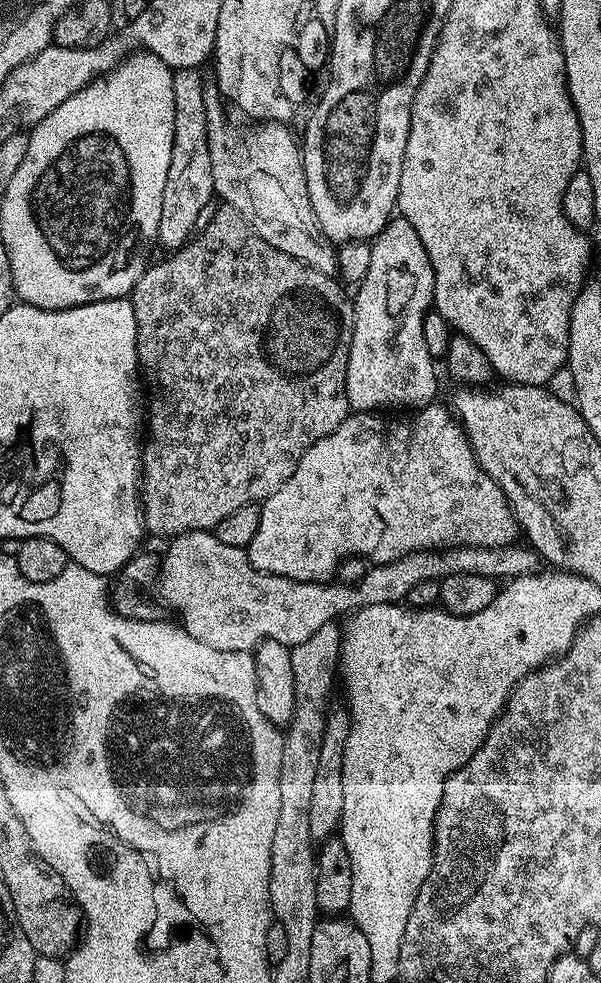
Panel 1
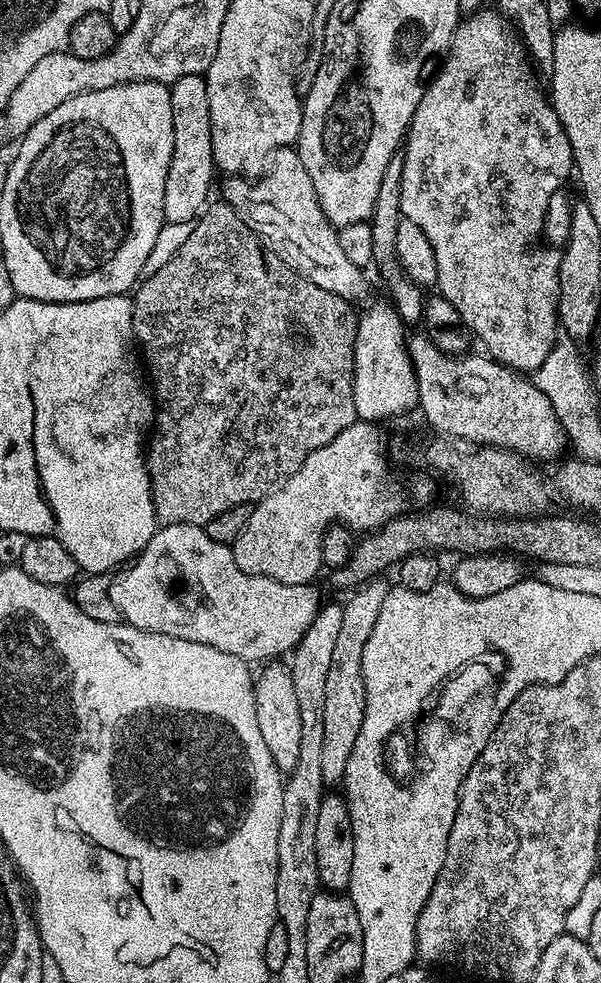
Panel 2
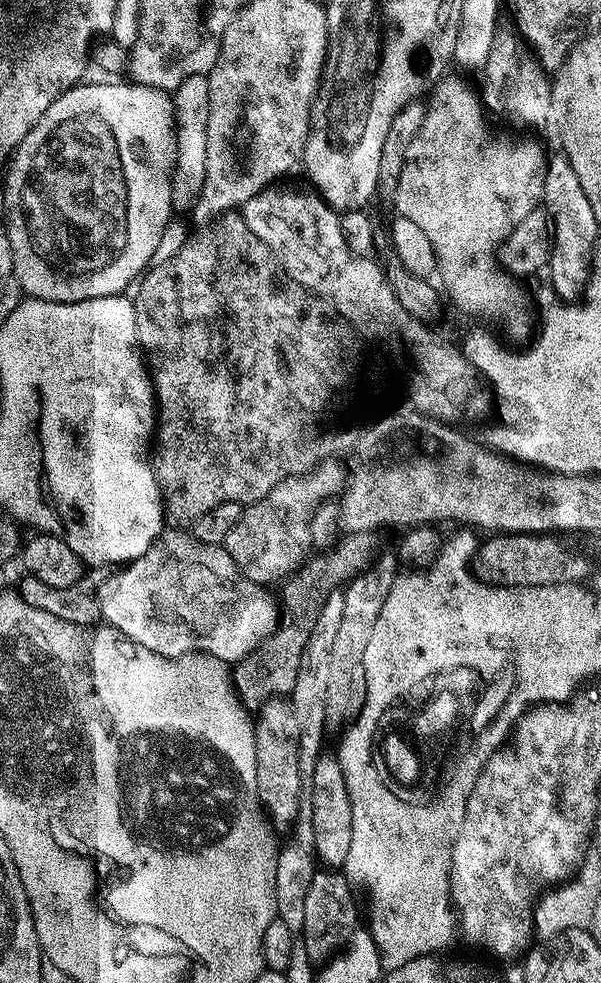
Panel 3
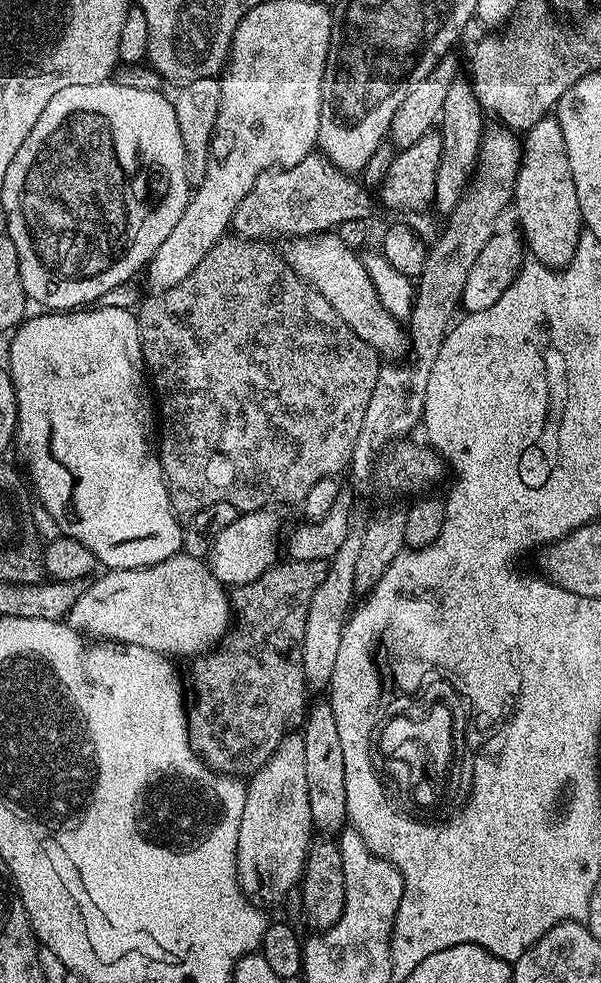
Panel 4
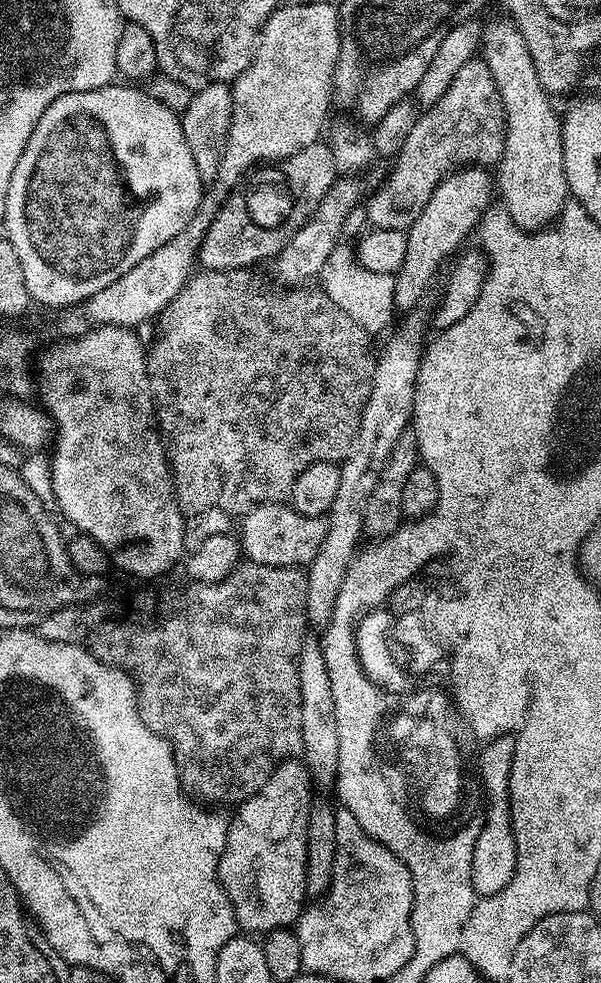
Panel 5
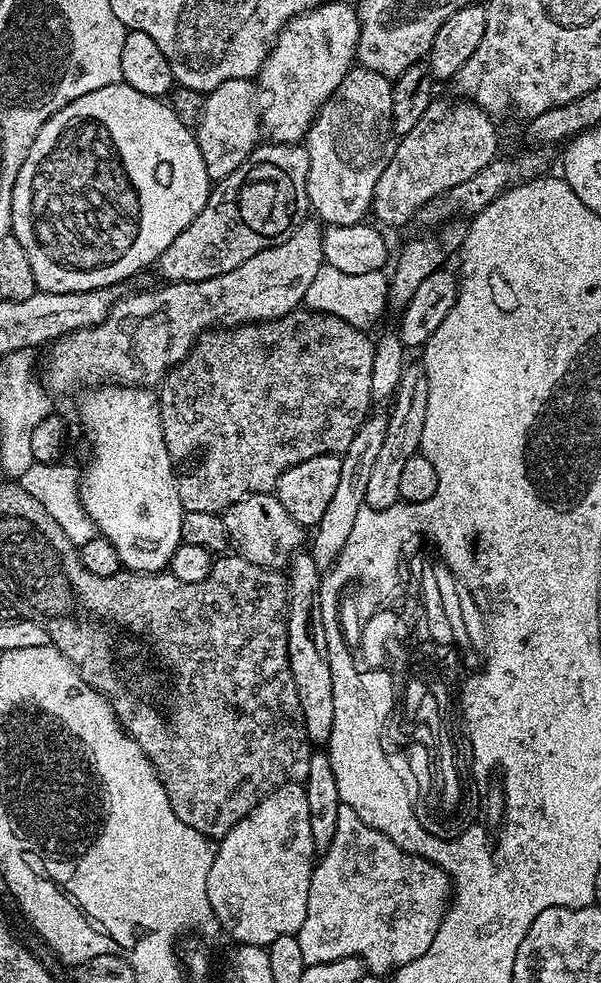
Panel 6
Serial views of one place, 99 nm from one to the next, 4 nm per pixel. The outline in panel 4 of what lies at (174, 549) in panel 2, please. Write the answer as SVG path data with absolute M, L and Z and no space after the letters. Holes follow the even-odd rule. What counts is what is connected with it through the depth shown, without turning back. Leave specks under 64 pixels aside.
M181 550L170 558L157 560L154 566L101 571L85 587L78 602L74 602L66 623L76 632L84 633L88 638L142 646L149 648L152 652L167 654L172 658L184 655L192 658L219 645L220 641L228 635L233 620L234 609L229 589L222 582L218 582L218 578L214 578L214 574L201 557L188 556Z

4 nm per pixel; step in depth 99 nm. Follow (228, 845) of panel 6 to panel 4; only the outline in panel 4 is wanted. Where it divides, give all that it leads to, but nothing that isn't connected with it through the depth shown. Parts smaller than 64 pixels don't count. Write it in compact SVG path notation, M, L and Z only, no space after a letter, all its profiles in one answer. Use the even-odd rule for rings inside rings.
M293 730L287 736L282 738L282 742L278 746L278 750L274 750L274 754L270 754L270 758L257 772L253 772L247 781L246 787L246 810L242 812L242 827L238 830L238 850L236 851L236 875L240 877L240 888L246 894L252 892L260 892L260 896L264 900L280 900L287 892L295 893L298 885L304 875L304 863L308 857L308 845L314 839L314 829L312 819L310 818L310 794L306 790L306 746L304 745L304 737L299 731Z

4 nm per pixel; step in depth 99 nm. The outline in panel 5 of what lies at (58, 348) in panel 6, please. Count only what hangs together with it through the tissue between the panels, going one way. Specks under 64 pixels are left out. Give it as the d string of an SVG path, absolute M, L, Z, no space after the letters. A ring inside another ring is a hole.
M341 175L333 184L332 189L322 198L320 205L314 210L314 214L302 227L282 246L282 250L274 257L276 264L276 276L281 285L284 286L304 286L315 281L319 277L320 271L334 253L336 245L341 243L342 229L346 218L352 209L361 203L365 195L364 188L360 185L360 180L356 176Z

